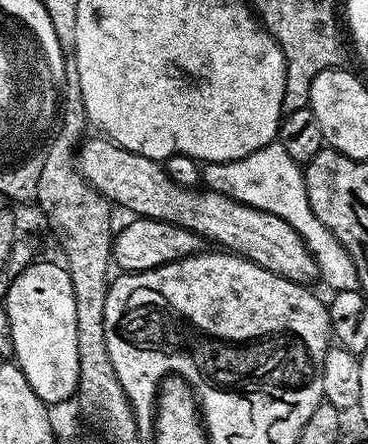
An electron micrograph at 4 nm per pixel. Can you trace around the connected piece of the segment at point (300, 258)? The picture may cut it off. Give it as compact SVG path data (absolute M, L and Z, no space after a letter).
M106 137L98 138L82 140L77 151L77 166L83 180L94 191L100 191L116 208L124 207L132 211L132 216L141 219L160 219L181 225L197 233L200 240L212 239L215 242L212 244L251 259L269 273L294 283L311 285L319 279L313 253L309 253L305 241L289 221L281 221L281 217L273 217L273 213L253 209L216 191L182 187L169 178L160 160L141 157Z

